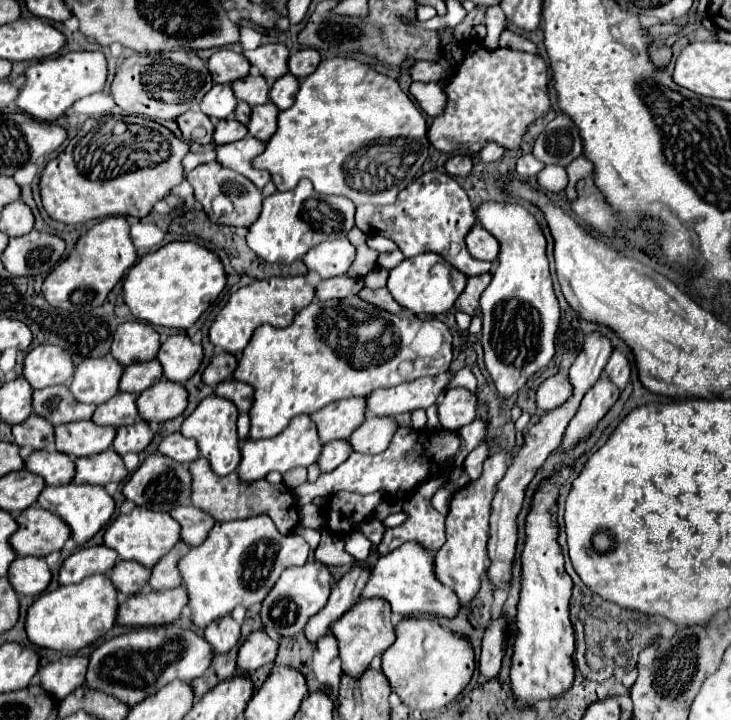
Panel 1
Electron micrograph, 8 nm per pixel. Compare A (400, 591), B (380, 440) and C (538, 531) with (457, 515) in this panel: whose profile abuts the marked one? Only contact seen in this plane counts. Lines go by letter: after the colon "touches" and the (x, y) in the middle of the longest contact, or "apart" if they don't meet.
A: touches (443, 583)
B: apart
C: apart

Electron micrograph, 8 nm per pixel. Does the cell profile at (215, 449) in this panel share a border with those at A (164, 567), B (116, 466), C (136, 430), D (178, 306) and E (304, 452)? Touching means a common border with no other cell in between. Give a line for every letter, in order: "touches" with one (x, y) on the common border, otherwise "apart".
A: apart
B: apart
C: apart
D: apart
E: touches (240, 456)

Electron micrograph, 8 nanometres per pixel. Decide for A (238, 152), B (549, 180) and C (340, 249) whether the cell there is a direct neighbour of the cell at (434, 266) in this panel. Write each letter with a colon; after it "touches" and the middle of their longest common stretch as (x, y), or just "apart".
A: apart
B: apart
C: apart

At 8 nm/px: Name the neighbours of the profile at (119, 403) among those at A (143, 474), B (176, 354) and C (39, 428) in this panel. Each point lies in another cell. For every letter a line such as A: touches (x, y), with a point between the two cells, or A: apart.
A: apart
B: apart
C: apart

